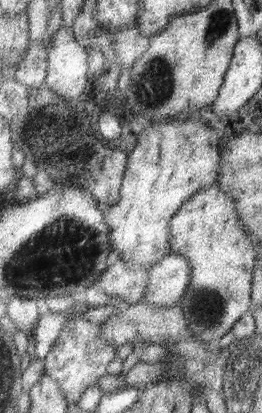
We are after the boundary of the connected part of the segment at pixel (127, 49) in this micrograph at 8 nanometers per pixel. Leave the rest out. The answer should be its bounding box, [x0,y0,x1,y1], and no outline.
[114,25,152,69]

